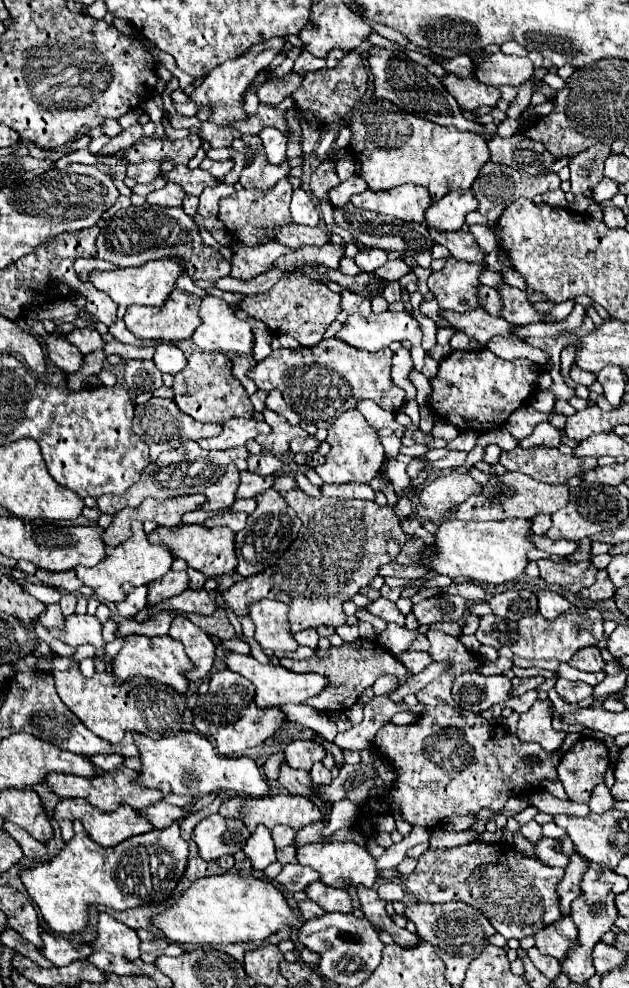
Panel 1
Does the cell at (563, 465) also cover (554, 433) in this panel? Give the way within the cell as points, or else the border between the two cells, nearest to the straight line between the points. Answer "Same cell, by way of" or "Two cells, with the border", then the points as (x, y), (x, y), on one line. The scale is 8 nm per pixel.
Two cells, with the border (518, 447), (523, 449), (535, 448), (540, 446), (547, 446), (548, 448), (558, 448)

